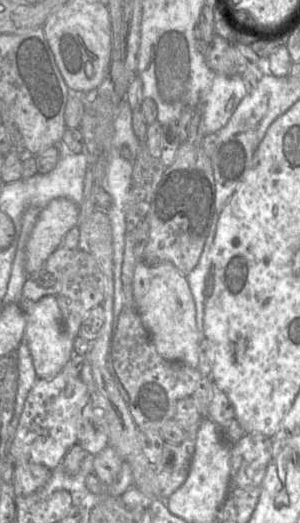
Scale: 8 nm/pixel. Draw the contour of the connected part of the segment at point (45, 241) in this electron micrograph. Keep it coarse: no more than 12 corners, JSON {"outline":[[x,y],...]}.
{"outline":[[64,197],[39,211],[26,244],[25,270],[40,269],[80,205]]}

